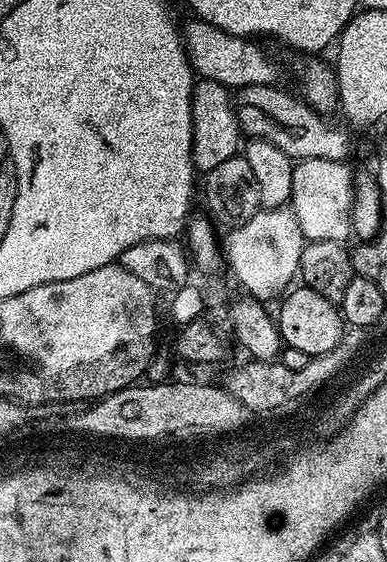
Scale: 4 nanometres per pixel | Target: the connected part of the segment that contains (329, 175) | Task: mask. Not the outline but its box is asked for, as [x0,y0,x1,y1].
[290,159,354,243]

